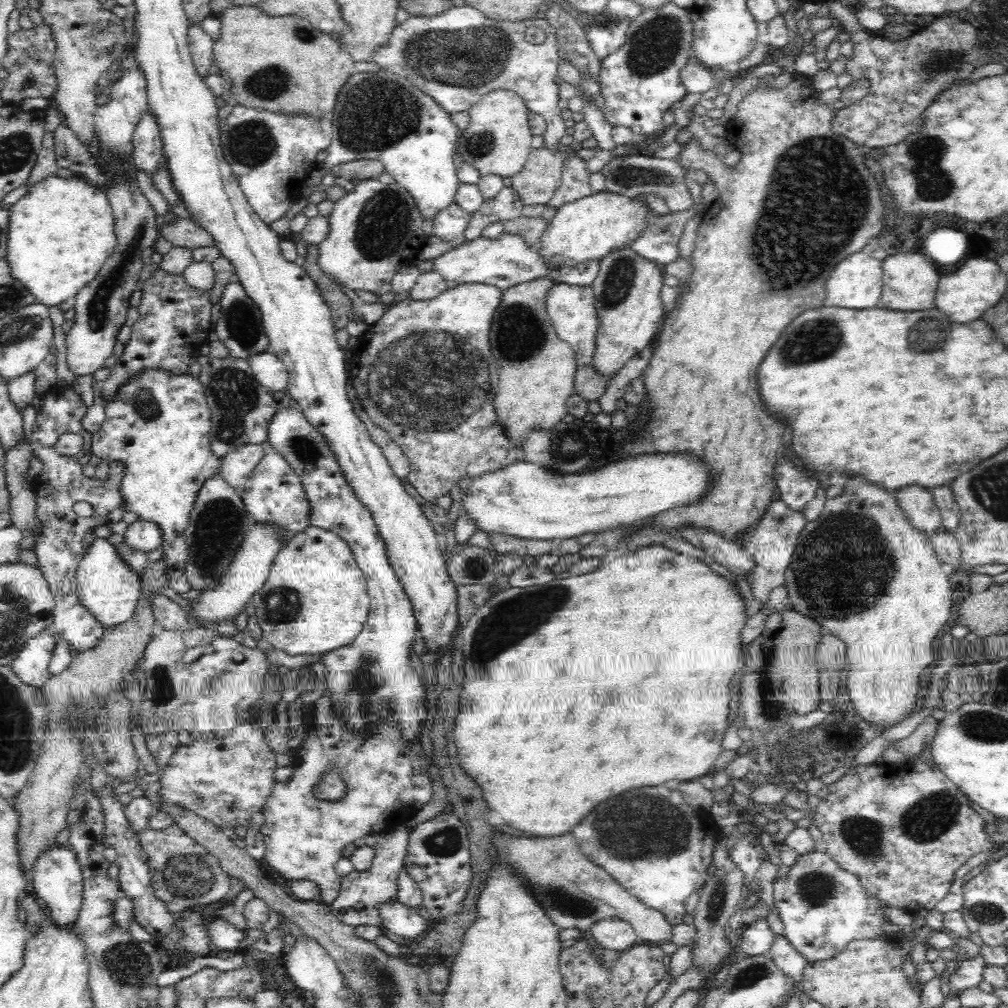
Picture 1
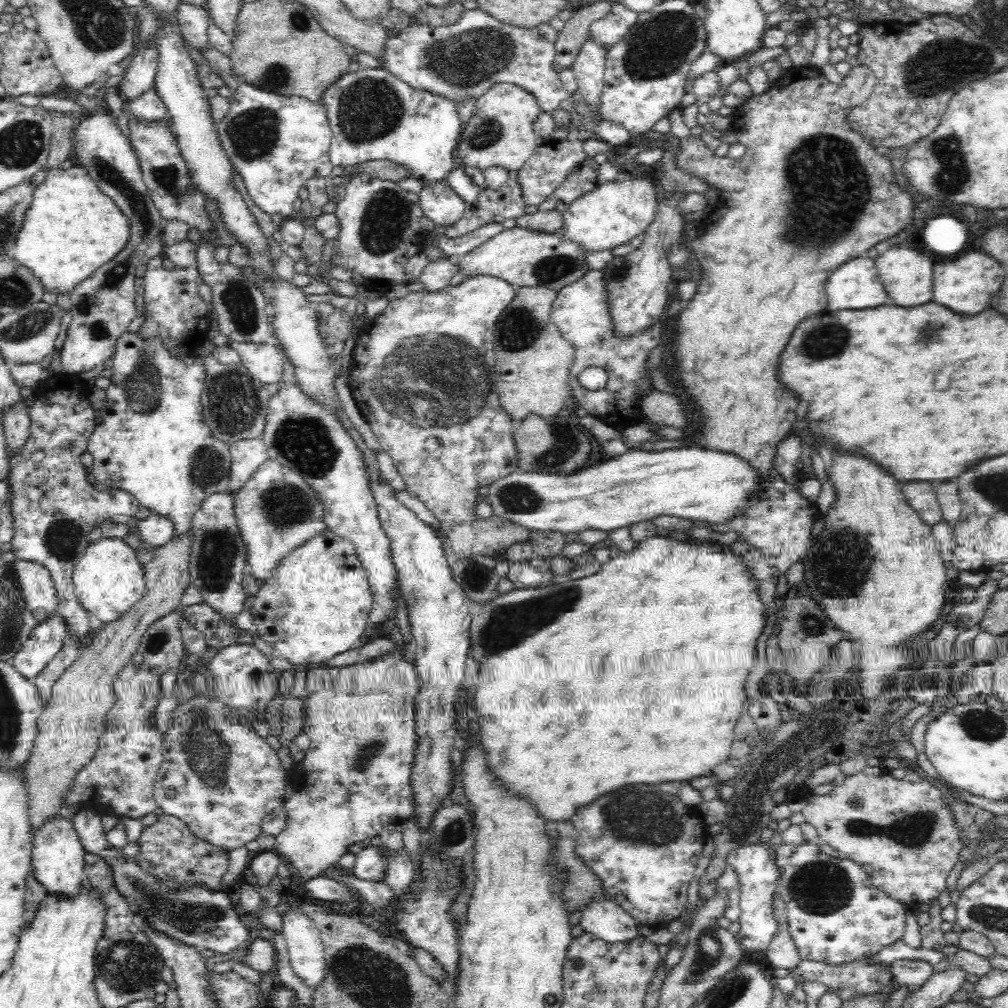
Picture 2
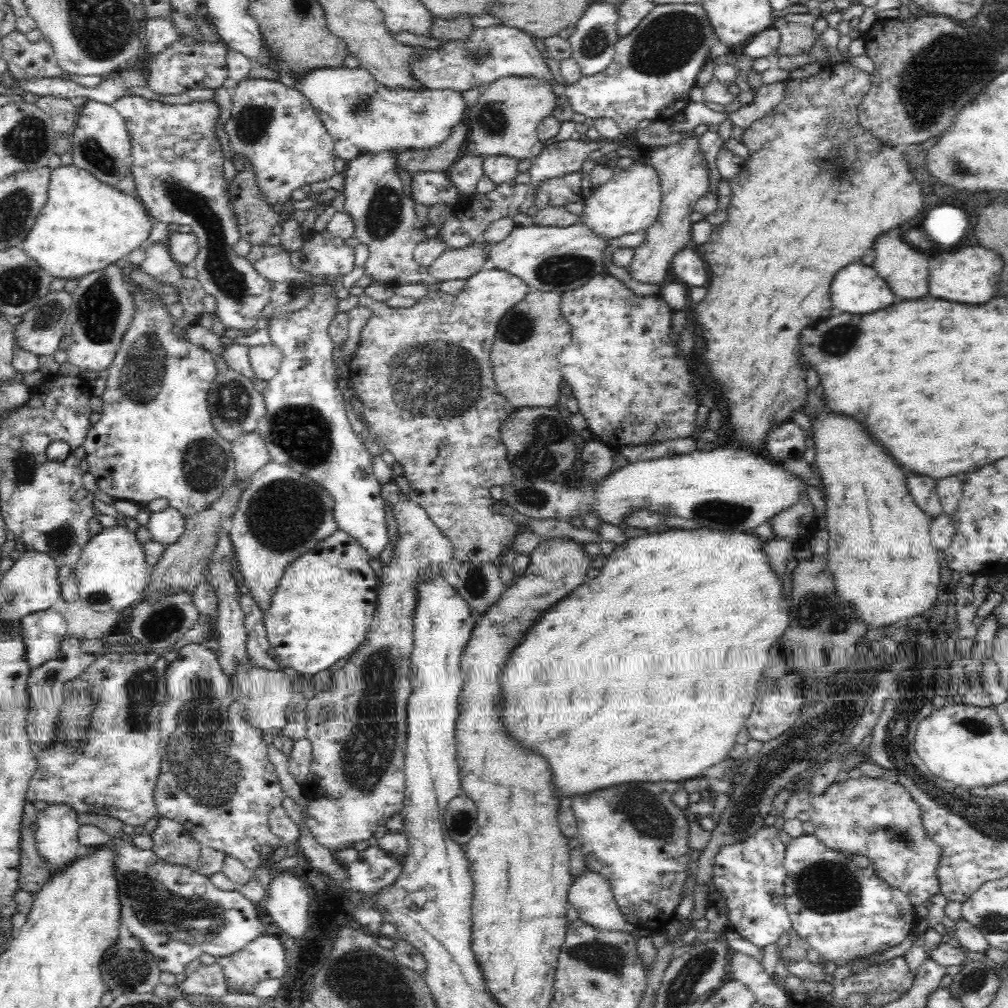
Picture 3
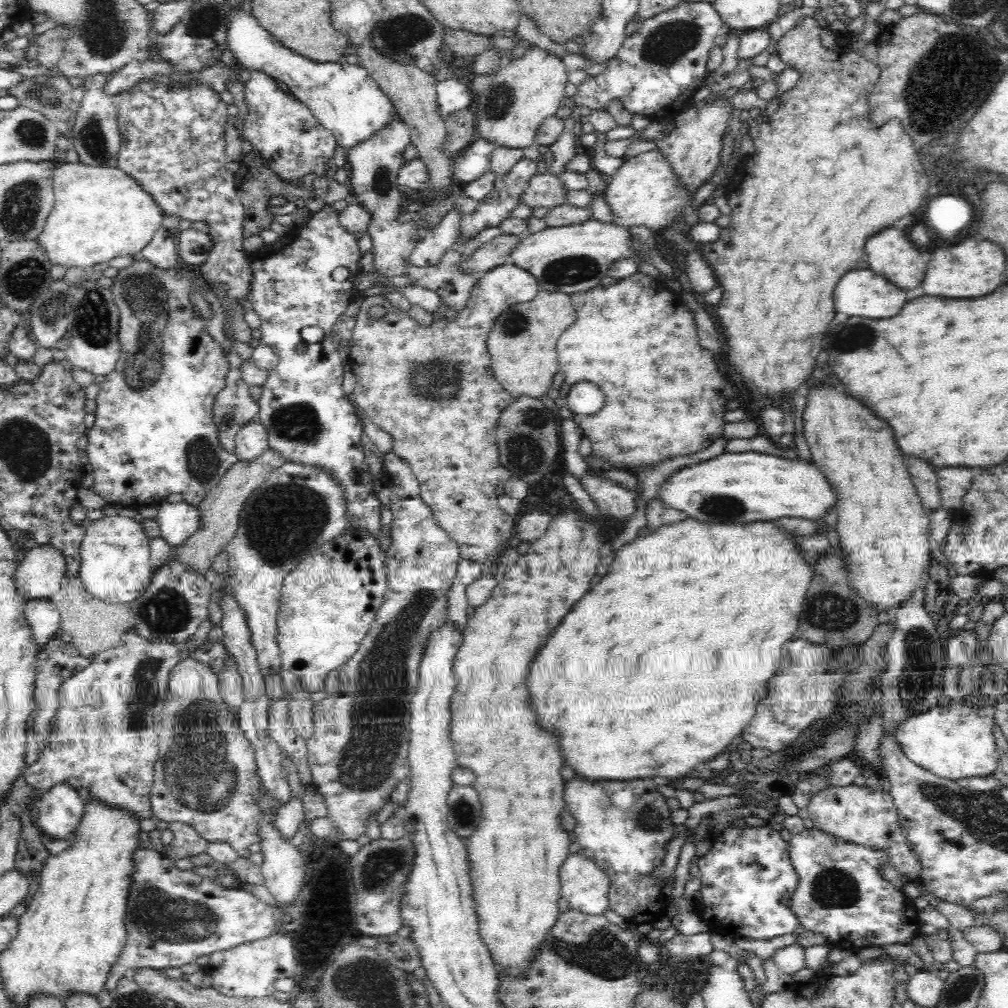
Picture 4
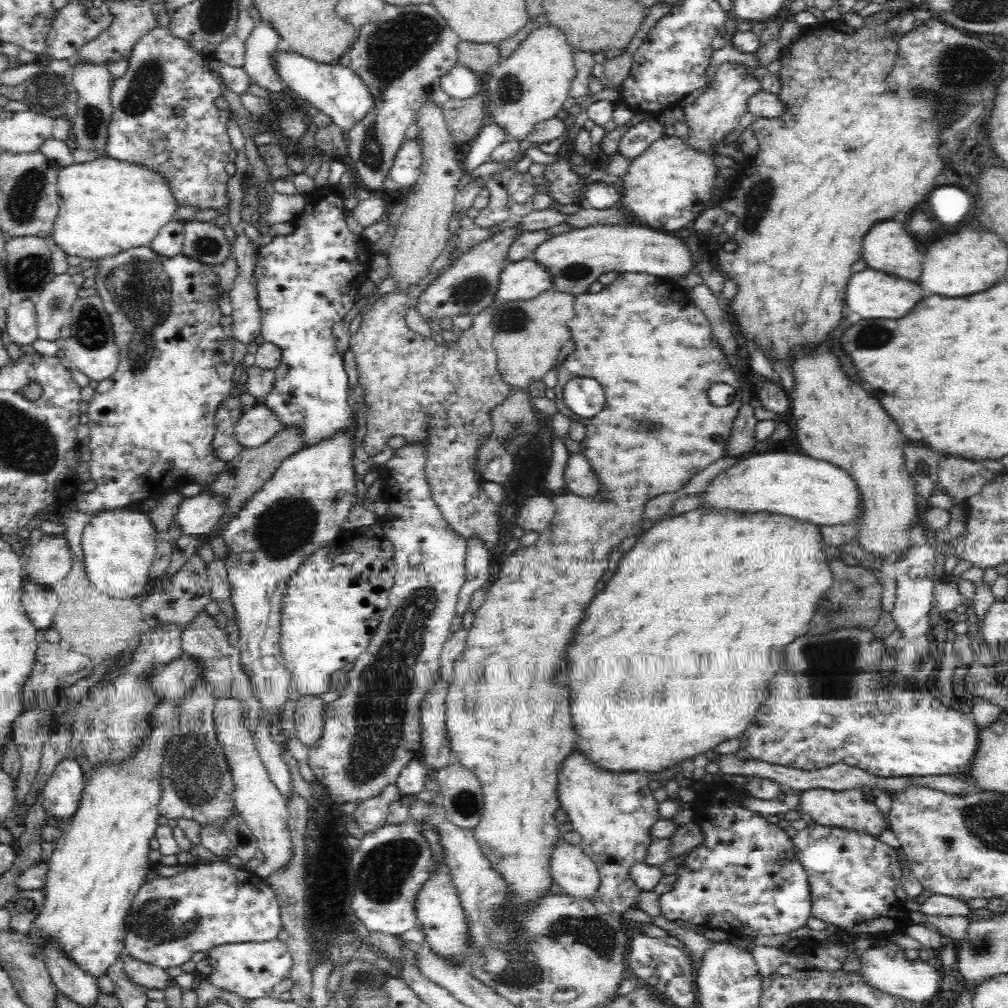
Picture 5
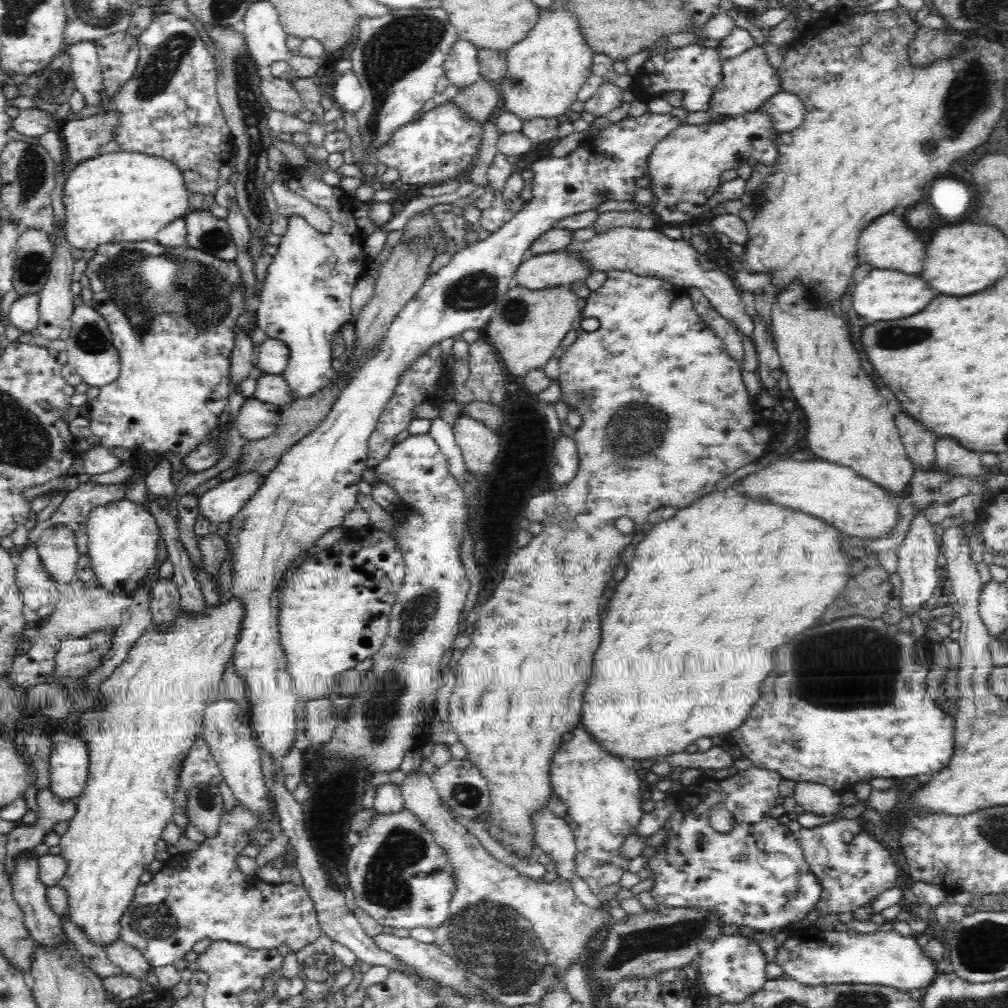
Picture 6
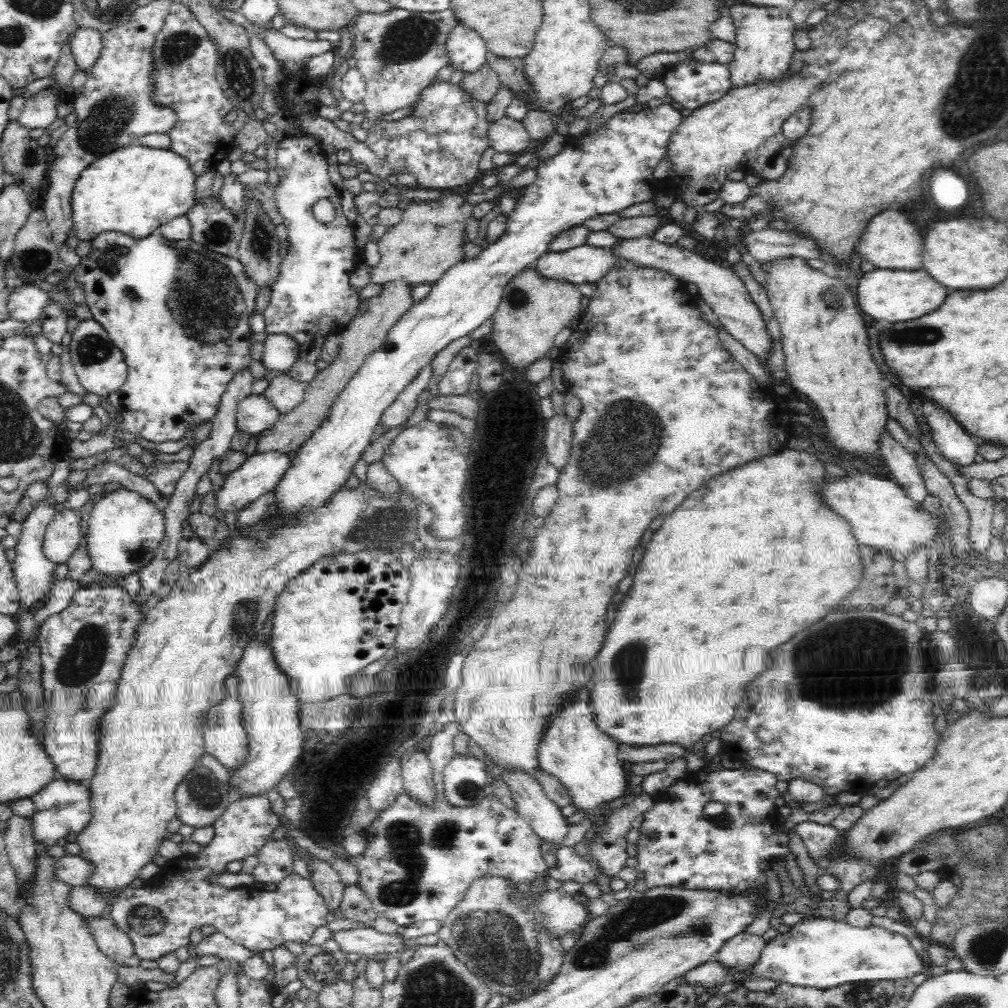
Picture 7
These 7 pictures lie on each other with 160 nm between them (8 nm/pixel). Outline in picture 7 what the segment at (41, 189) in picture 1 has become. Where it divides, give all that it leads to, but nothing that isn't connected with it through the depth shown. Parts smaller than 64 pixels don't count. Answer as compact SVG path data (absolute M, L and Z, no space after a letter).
M134 144L117 148L81 170L74 183L71 192L74 236L80 242L90 242L99 234L107 232L117 232L132 238L150 236L165 222L188 214L197 201L195 182L194 173L186 160L170 149Z

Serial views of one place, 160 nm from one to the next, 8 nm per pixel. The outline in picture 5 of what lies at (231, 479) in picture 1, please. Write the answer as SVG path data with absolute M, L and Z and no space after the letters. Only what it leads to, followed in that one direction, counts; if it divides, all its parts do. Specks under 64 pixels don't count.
M257 402L236 422L235 435L243 449L254 449L268 442L279 430L276 417L262 402Z

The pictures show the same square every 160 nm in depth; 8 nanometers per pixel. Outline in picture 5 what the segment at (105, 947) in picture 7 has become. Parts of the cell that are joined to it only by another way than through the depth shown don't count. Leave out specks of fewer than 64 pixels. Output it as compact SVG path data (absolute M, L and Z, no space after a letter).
M124 951L119 957L119 962L126 971L128 978L144 990L168 990L175 982L175 979L166 970L127 958L127 953Z

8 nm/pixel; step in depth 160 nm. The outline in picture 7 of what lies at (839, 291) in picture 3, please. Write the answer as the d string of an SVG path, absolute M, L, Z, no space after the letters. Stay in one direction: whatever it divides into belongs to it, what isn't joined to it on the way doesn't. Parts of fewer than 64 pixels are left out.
M874 269L874 272L864 274L858 290L856 290L857 308L863 316L870 316L874 320L888 320L888 322L904 322L912 318L924 316L924 312L936 310L940 302L946 298L946 290L930 278L924 270L908 272L908 270Z

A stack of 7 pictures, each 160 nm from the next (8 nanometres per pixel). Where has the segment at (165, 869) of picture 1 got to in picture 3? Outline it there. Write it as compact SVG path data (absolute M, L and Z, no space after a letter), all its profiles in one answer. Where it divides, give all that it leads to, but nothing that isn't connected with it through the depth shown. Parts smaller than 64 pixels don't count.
M160 817L158 826L152 830L152 852L156 854L160 861L170 865L179 865L190 868L197 874L210 877L212 874L220 873L223 870L225 859L228 854L220 850L214 850L211 847L200 845L192 834L180 824L180 822L170 818Z

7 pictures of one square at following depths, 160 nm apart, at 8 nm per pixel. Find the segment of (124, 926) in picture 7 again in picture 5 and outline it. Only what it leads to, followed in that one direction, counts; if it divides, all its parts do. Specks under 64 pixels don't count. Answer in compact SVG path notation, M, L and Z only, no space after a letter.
M216 860L208 864L194 864L194 869L175 876L160 876L155 866L148 867L146 880L133 898L126 918L127 936L124 953L127 958L145 962L167 970L191 960L195 952L205 952L226 944L246 942L269 942L277 939L283 930L279 906L273 890L264 879L255 874Z

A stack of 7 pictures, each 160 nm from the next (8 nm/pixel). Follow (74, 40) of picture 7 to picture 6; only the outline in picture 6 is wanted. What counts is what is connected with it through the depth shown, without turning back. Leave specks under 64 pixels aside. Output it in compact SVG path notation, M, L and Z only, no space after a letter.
M78 42L76 46L72 46L67 51L71 58L71 71L73 83L75 84L76 90L82 94L84 98L84 108L80 112L80 119L88 119L94 117L94 114L101 114L104 117L107 112L105 105L105 98L103 96L104 89L104 75L100 70L99 56L97 55L97 48L94 42Z

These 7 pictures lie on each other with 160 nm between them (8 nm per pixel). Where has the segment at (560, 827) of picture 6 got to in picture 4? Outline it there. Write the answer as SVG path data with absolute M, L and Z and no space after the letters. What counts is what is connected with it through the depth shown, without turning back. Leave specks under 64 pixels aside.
M574 853L560 870L560 894L572 910L588 916L603 915L610 908L608 876L590 859Z

